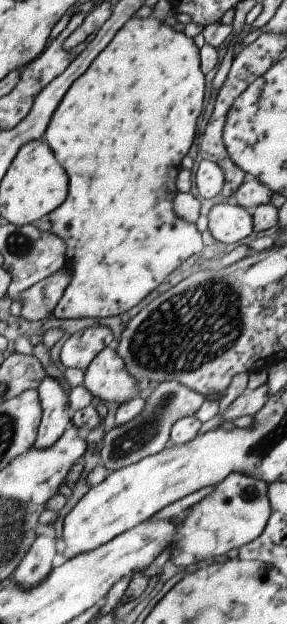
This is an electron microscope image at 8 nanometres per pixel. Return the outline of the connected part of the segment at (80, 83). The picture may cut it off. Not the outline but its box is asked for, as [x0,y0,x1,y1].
[42,18,204,321]

